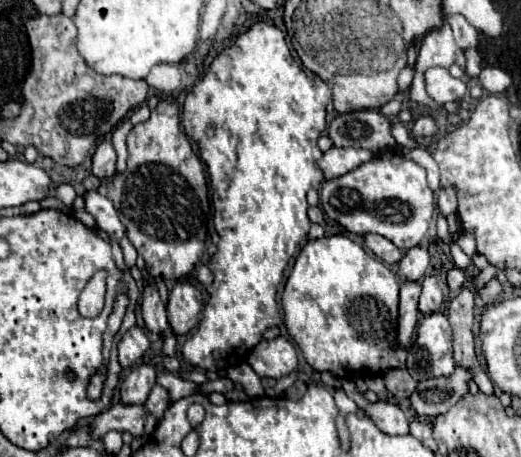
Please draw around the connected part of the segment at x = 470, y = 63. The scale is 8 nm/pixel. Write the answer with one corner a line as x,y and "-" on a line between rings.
465,49
465,57
467,57
467,75
469,77
477,77
481,71
481,55
477,49

